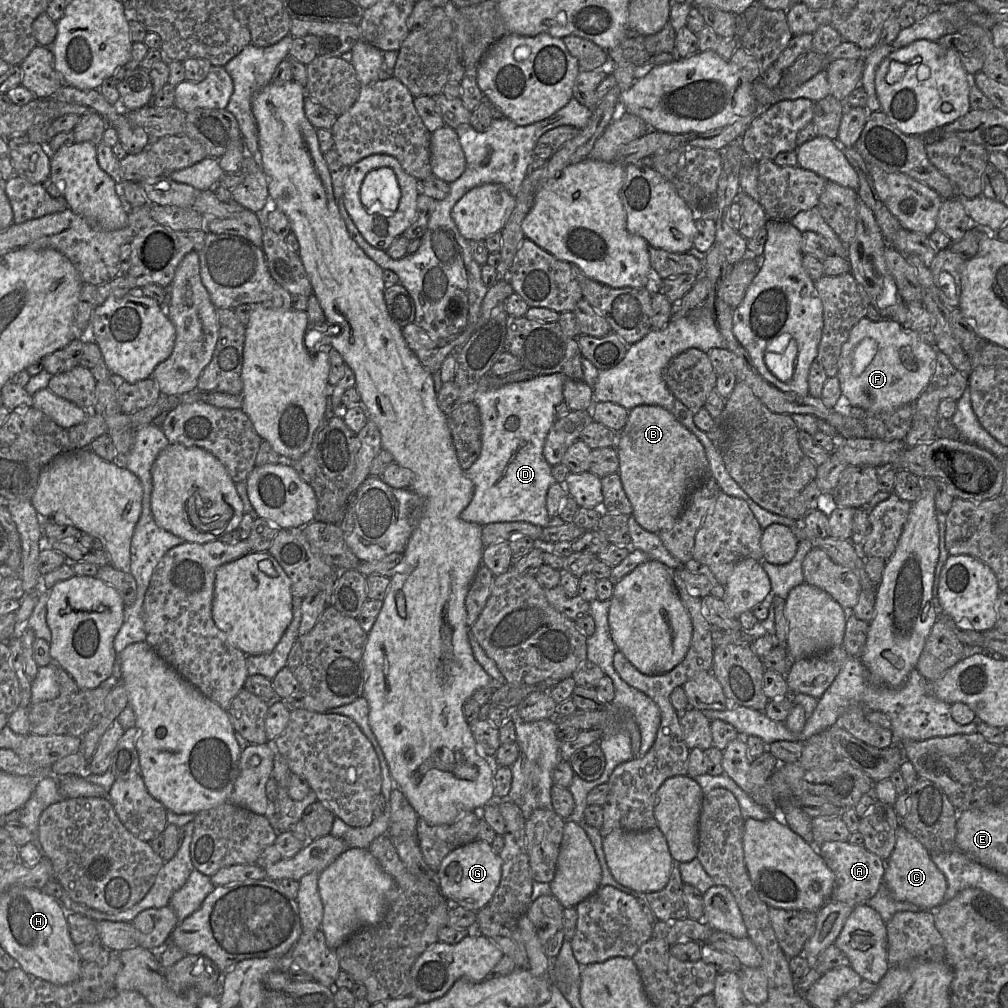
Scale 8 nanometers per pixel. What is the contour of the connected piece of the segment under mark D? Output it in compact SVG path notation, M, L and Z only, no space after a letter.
M560 373L539 375L475 394L473 402L481 417L482 448L478 459L465 471L474 484L474 495L460 514L462 520L481 526L495 522L528 522L541 527L552 524L554 519L548 515L546 496L555 480L552 466L544 458L543 448L549 430L556 421L556 407L564 401L563 387L567 379L566 375Z

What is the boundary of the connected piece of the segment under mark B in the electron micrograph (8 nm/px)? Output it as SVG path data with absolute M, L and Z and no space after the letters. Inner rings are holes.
M640 405L631 409L625 426L616 433L616 451L619 458L617 473L632 505L632 515L643 529L652 533L671 529L683 513L691 493L710 476L709 462L702 443L661 406Z

